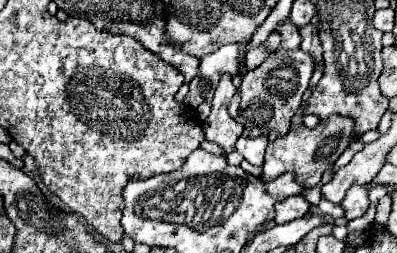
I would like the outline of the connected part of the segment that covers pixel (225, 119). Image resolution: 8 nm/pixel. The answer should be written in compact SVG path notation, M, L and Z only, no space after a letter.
M222 74L212 98L212 112L204 122L206 140L220 144L226 150L226 154L234 150L234 144L244 130L244 126L238 124L228 114L228 106L234 94L236 94L236 86L232 84L232 74Z

